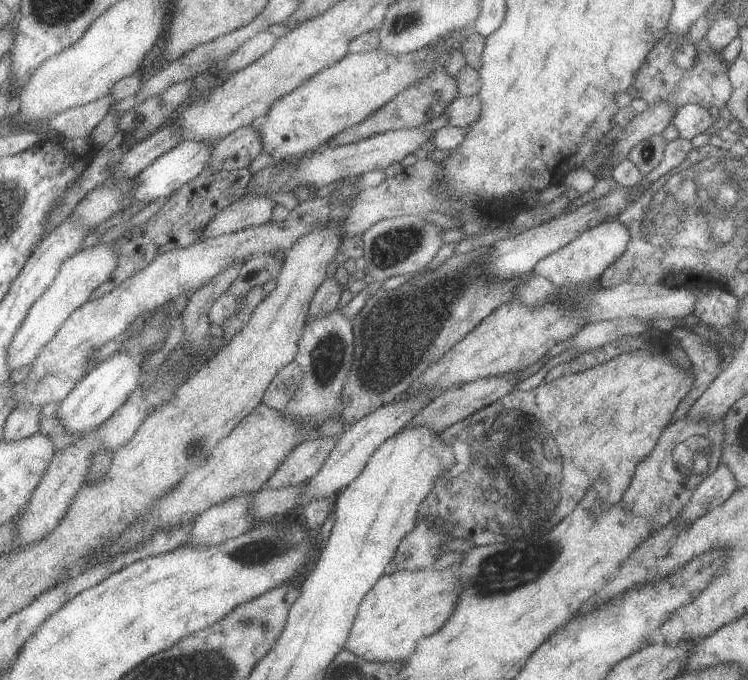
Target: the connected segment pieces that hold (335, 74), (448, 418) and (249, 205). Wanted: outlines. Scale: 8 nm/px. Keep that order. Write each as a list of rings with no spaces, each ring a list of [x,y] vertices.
[[[464,27],[443,36],[430,46],[419,48],[415,52],[407,52],[403,56],[395,56],[381,48],[366,53],[350,52],[339,64],[319,72],[313,80],[307,80],[307,84],[303,84],[301,88],[297,88],[289,96],[283,96],[278,103],[273,104],[271,112],[256,124],[259,134],[263,138],[263,144],[265,144],[264,150],[275,161],[283,161],[291,159],[293,156],[311,153],[311,150],[315,151],[317,148],[327,145],[327,142],[330,142],[340,132],[365,122],[369,116],[379,112],[379,109],[385,107],[402,92],[419,84],[427,76],[431,76],[431,72],[437,72],[439,68],[446,68],[447,60],[451,60],[451,52],[462,50],[463,42],[469,40],[471,34],[473,34],[473,29]]]
[[[507,372],[507,374],[501,374],[501,376],[489,376],[489,378],[479,378],[479,380],[473,380],[473,382],[467,382],[467,384],[461,384],[461,386],[453,386],[449,390],[442,391],[442,393],[425,408],[421,410],[417,416],[413,417],[413,420],[409,422],[408,426],[429,426],[433,430],[442,433],[450,426],[467,420],[470,416],[473,416],[479,410],[487,408],[495,404],[497,400],[505,398],[507,394],[517,391],[514,389],[517,382],[523,380],[516,379],[515,376],[518,372]]]
[[[245,195],[241,200],[230,204],[219,212],[209,224],[203,236],[199,238],[209,240],[224,234],[233,234],[253,226],[263,226],[273,220],[273,210],[275,210],[275,200],[269,196]]]

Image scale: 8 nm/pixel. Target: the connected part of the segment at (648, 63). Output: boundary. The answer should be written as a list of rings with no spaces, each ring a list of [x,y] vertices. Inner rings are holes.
[[[667,32],[655,46],[649,48],[638,73],[634,75],[631,88],[627,88],[626,92],[633,99],[645,100],[647,105],[657,104],[661,100],[678,108],[695,103],[707,110],[711,107],[721,109],[731,96],[732,86],[727,76],[729,65],[729,62],[723,60],[722,52],[713,50],[704,37],[692,43],[688,34],[681,36]],[[681,44],[692,44],[697,51],[695,64],[691,68],[679,68],[673,62],[673,52]]]

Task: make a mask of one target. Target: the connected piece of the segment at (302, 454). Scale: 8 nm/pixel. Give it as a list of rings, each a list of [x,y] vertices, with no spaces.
[[[331,436],[307,440],[291,452],[291,456],[283,462],[283,466],[266,482],[266,487],[272,489],[287,488],[287,486],[299,486],[303,482],[311,480],[321,472],[321,468],[327,464],[327,458],[339,444],[340,436]]]

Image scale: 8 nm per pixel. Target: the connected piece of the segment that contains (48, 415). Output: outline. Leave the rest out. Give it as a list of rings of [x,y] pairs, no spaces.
[[[50,402],[41,407],[41,422],[39,422],[39,433],[49,436],[56,443],[57,449],[65,450],[67,446],[75,444],[77,440],[85,438],[84,434],[69,434],[63,426],[63,422],[59,420],[59,410],[61,403]]]

